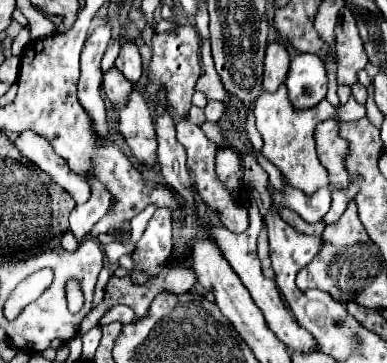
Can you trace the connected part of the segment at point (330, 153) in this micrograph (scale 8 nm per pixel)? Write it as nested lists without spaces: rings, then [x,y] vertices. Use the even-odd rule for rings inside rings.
[[[337,119],[321,121],[315,127],[315,141],[317,141],[319,161],[329,171],[329,183],[347,189],[351,185],[351,175],[347,175],[345,167],[347,141],[339,135],[339,121]]]

